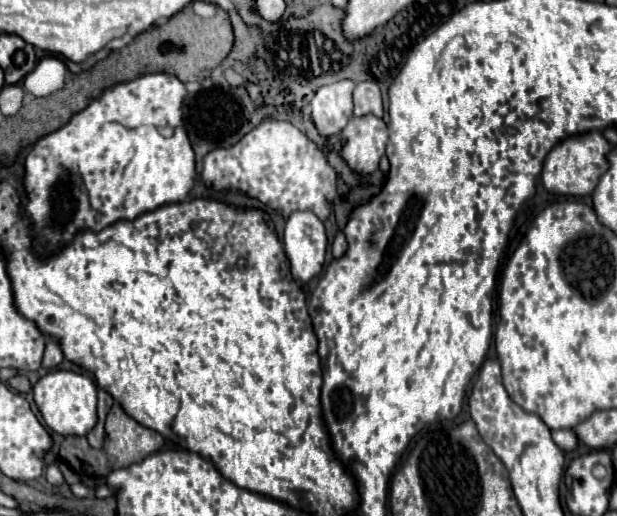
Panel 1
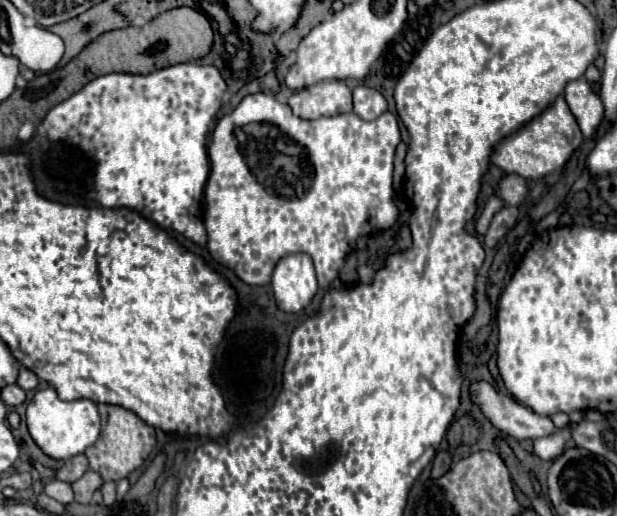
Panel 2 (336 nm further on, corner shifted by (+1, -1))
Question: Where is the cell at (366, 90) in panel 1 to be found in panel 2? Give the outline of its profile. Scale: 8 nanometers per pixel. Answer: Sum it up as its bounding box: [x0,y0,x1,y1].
[353,85,387,121]

